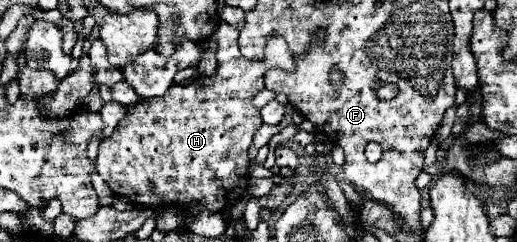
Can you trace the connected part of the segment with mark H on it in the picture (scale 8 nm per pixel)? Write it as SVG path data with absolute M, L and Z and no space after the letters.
M220 23L214 39L218 43L216 61L220 69L212 77L196 77L188 85L170 85L161 97L142 99L134 105L128 119L122 121L110 139L100 141L96 169L108 183L114 195L130 199L134 205L158 207L200 203L208 211L223 211L238 201L248 189L248 147L252 137L262 125L260 111L252 105L256 93L264 89L266 63L248 61L238 49L238 33L228 23Z

